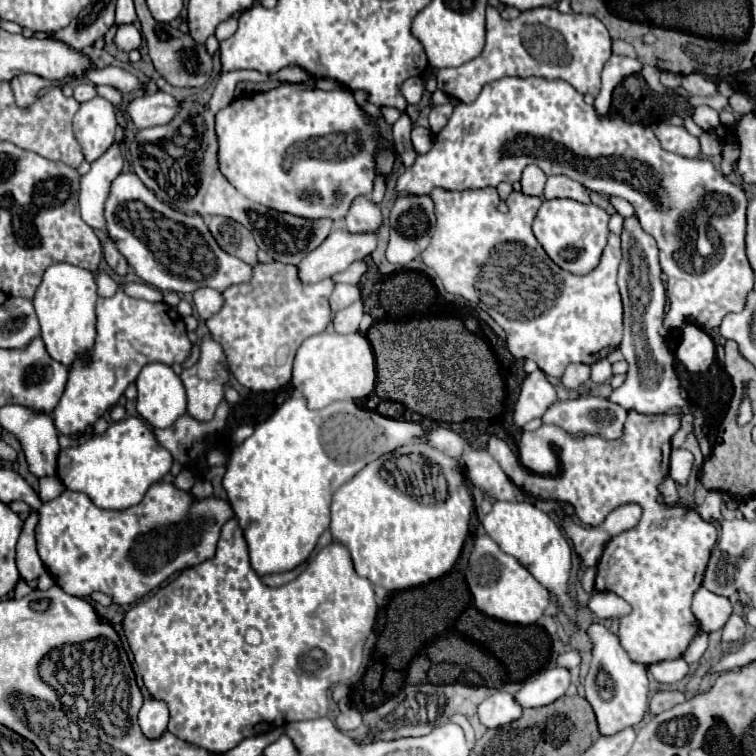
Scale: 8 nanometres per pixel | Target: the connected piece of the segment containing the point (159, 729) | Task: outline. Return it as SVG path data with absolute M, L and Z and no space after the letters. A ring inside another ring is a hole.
M150 699L144 703L144 707L140 709L140 727L144 731L144 735L148 735L150 739L160 737L166 727L168 727L168 705L160 699Z

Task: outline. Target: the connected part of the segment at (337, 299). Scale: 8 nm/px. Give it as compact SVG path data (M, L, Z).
M336 285L330 295L330 309L332 309L332 313L336 313L336 311L352 305L358 299L360 299L358 285Z

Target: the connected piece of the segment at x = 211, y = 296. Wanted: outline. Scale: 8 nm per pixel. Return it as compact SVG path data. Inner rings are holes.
M202 287L194 291L194 307L202 319L210 319L212 315L216 315L222 309L222 305L224 305L224 297L220 291L210 287Z

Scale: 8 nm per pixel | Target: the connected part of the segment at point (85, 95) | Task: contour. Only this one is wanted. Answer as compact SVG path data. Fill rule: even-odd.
M78 83L74 87L74 99L78 103L84 103L84 101L90 101L96 97L96 87L92 83Z

